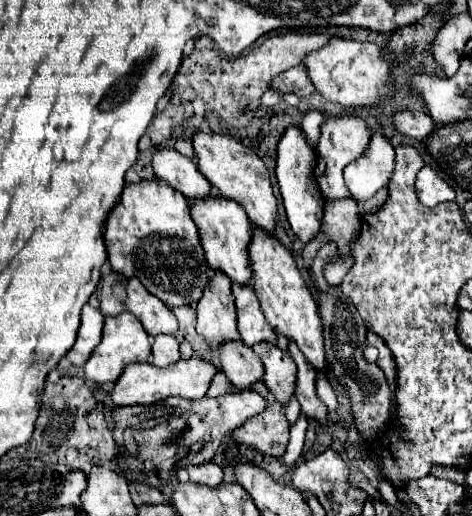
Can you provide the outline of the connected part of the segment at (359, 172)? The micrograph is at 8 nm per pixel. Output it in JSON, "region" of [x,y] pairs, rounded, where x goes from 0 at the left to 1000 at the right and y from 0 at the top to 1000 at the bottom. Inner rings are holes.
{"region":[[[794,256],[786,264],[778,298],[769,298],[761,310],[752,310],[735,322],[735,360],[739,360],[744,376],[752,380],[752,388],[782,388],[786,380],[794,380],[794,372],[803,364],[820,360],[833,322],[837,322],[837,295],[833,295],[828,275],[820,271],[820,264],[811,256]]]}

